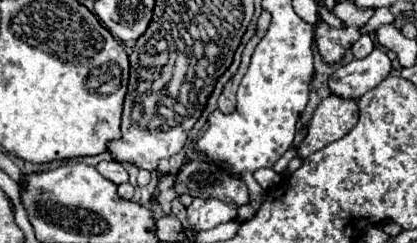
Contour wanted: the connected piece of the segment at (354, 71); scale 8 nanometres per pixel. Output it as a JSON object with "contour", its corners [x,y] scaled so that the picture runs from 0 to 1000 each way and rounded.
{"contour":[[[897,202],[873,243],[849,243],[820,267],[787,333],[787,358],[811,399],[863,407],[878,374],[897,366],[916,325],[935,309],[940,259],[916,202]]]}

